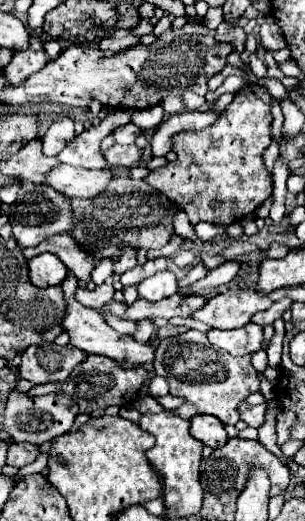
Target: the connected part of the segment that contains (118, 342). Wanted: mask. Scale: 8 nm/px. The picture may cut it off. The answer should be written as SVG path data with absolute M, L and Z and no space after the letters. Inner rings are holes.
M69 277L61 287L63 287L63 293L65 293L65 299L67 299L67 317L63 319L63 329L69 333L71 337L71 345L75 345L77 349L85 351L85 353L95 353L95 355L105 355L117 363L131 363L131 365L145 365L145 363L153 363L155 361L155 353L153 353L153 347L147 345L147 343L139 343L135 341L133 337L129 335L119 335L115 329L111 329L105 319L95 313L95 309L87 309L83 307L81 303L75 301L75 285L79 285L79 281L75 277Z

